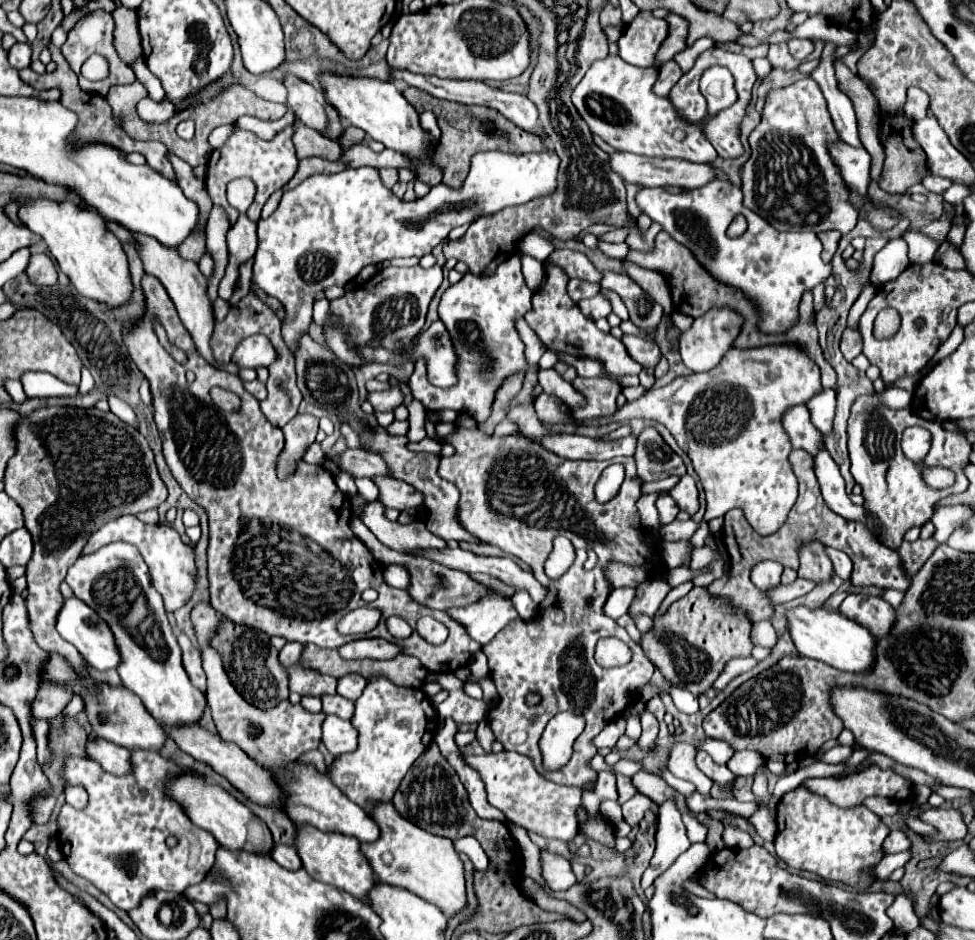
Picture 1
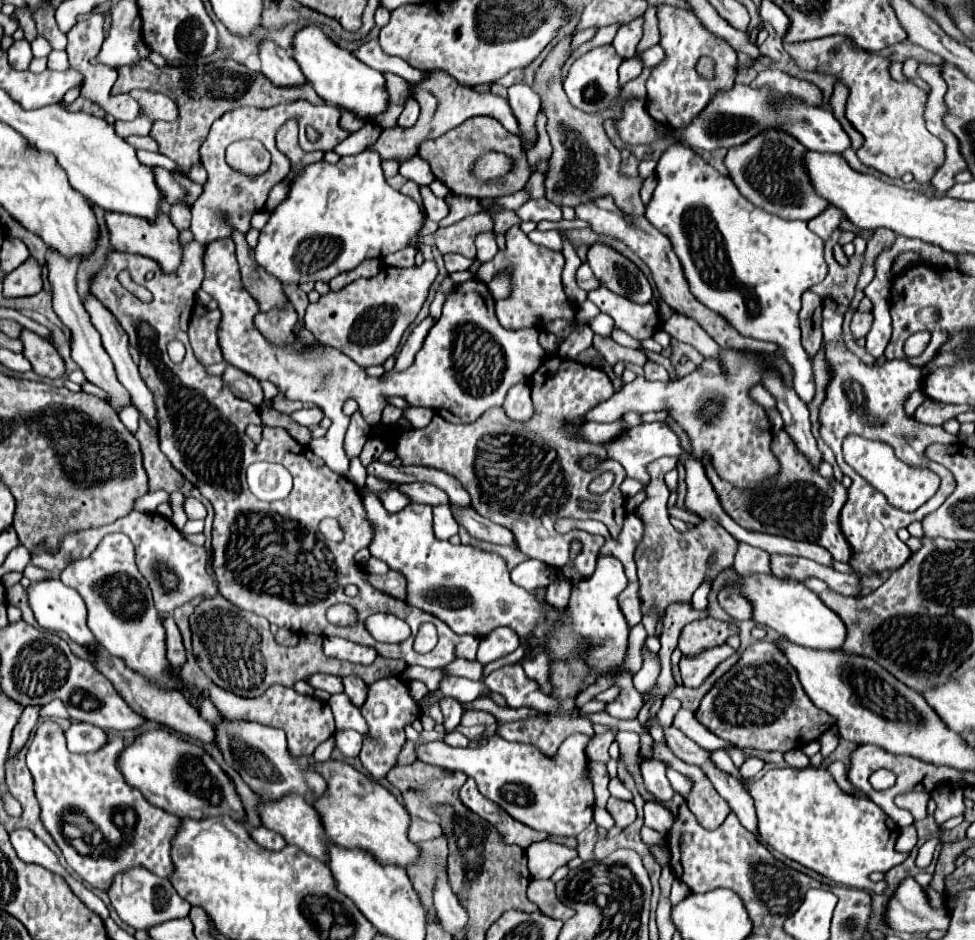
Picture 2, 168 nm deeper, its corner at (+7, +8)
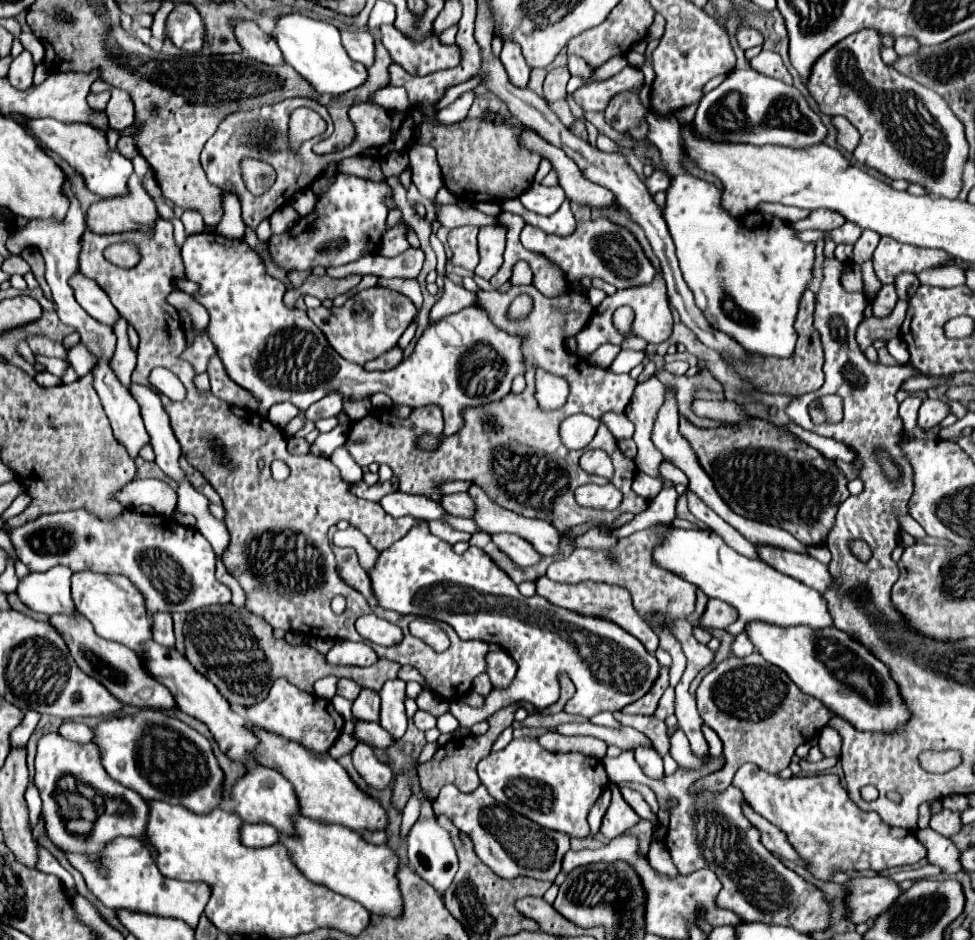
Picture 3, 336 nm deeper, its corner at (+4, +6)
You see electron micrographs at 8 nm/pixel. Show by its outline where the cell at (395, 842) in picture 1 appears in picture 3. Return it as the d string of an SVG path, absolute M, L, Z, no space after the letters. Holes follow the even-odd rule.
M254 727L254 735L258 737L258 745L252 749L252 759L258 765L280 771L292 783L296 799L300 801L300 813L304 817L322 823L338 823L354 831L362 829L382 831L386 827L388 819L382 805L372 797L368 797L366 793L362 793L354 785L346 769L328 753L312 753L310 749L296 745L296 741L284 741L284 737L276 737L274 733L268 733L260 727Z

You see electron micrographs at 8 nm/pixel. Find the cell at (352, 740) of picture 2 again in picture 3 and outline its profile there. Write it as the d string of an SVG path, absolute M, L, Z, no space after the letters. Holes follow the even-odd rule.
M358 743L356 749L352 751L352 757L354 757L354 767L356 771L362 775L362 779L374 787L374 789L386 789L392 781L392 769L390 765L384 765L376 759L374 751L364 745L364 743Z

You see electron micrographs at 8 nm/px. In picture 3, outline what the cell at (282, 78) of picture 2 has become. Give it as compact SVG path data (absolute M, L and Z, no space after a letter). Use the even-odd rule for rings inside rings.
M236 21L232 31L236 41L242 45L244 51L248 51L252 59L262 61L266 65L284 65L276 41L270 35L266 35L254 21Z

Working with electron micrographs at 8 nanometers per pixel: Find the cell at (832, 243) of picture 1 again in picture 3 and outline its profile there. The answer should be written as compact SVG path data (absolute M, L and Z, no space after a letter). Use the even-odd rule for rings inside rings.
M816 209L812 211L806 219L792 223L792 227L796 231L804 231L804 229L818 229L818 231L832 231L842 227L846 221L844 217L840 217L840 213L834 213L830 209Z

